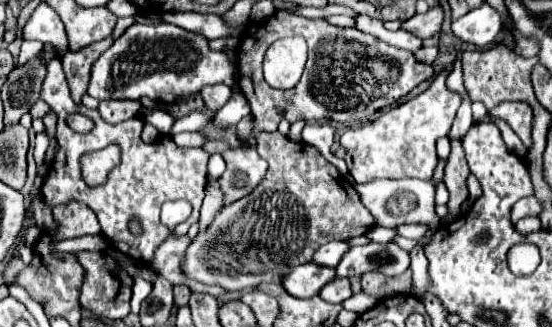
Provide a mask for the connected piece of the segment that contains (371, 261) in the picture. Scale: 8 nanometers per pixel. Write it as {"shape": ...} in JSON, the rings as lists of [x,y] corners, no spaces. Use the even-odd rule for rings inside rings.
{"shape":[[[369,243],[365,247],[353,247],[335,269],[339,277],[363,275],[367,271],[379,271],[385,277],[395,277],[405,273],[409,263],[409,251],[403,251],[397,243]]]}

